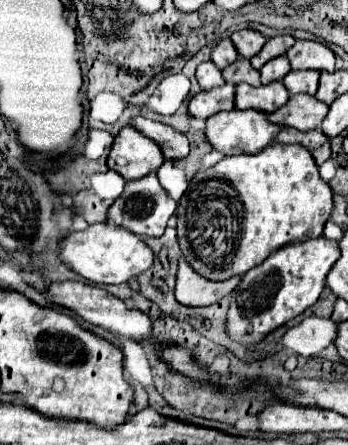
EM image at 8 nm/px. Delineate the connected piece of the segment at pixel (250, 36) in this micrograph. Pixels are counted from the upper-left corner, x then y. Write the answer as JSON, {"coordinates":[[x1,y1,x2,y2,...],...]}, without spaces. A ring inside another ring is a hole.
{"coordinates":[[241,29,241,31,235,31,231,35,231,41,235,43,237,51,241,57,253,57,259,53,259,49,263,47,265,43,265,35,255,31,255,29]]}

